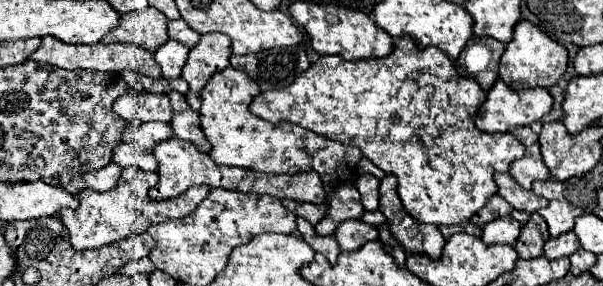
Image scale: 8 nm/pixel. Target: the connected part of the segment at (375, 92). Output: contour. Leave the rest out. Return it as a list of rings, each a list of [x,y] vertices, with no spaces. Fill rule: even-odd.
[[[402,35],[394,51],[380,59],[346,61],[338,55],[320,57],[286,89],[260,93],[250,111],[270,123],[290,121],[318,135],[336,139],[344,145],[362,149],[374,165],[384,173],[398,177],[398,195],[404,209],[420,223],[456,225],[468,223],[470,217],[484,207],[488,197],[498,193],[494,173],[508,171],[514,159],[522,159],[526,147],[512,133],[486,133],[474,123],[486,93],[474,77],[462,77],[452,59],[438,47],[416,47],[410,35]]]

